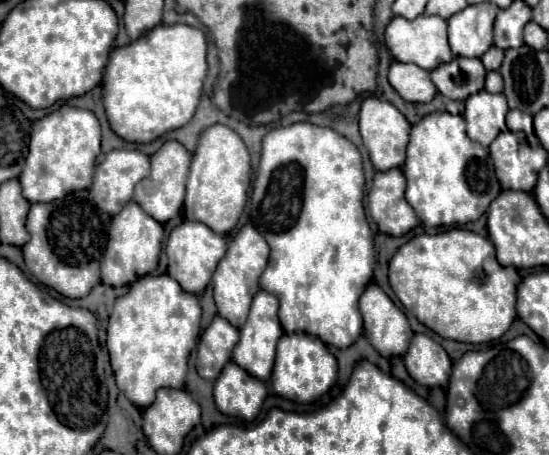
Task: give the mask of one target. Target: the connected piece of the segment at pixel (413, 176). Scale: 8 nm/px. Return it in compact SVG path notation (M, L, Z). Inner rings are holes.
M447 111L429 113L411 129L411 139L407 145L407 159L401 167L407 177L405 199L415 209L419 221L425 227L441 227L441 225L465 225L469 221L477 221L491 201L501 193L501 185L495 177L489 151L479 143L473 143L465 133L465 119L461 115L451 115Z

